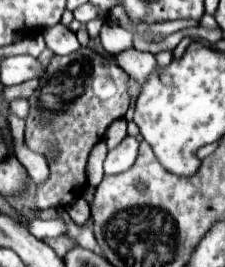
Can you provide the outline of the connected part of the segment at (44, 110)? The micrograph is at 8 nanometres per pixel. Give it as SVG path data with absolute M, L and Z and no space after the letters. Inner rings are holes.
M80 48L74 54L68 56L54 56L46 68L46 72L40 78L40 86L36 92L28 98L30 112L26 118L26 134L24 142L26 146L48 158L50 176L46 182L36 184L36 208L64 208L70 202L74 202L80 192L86 188L86 162L88 154L94 144L98 144L106 132L106 128L116 120L122 118L130 104L130 92L128 92L128 74L112 64L106 64L92 48Z

